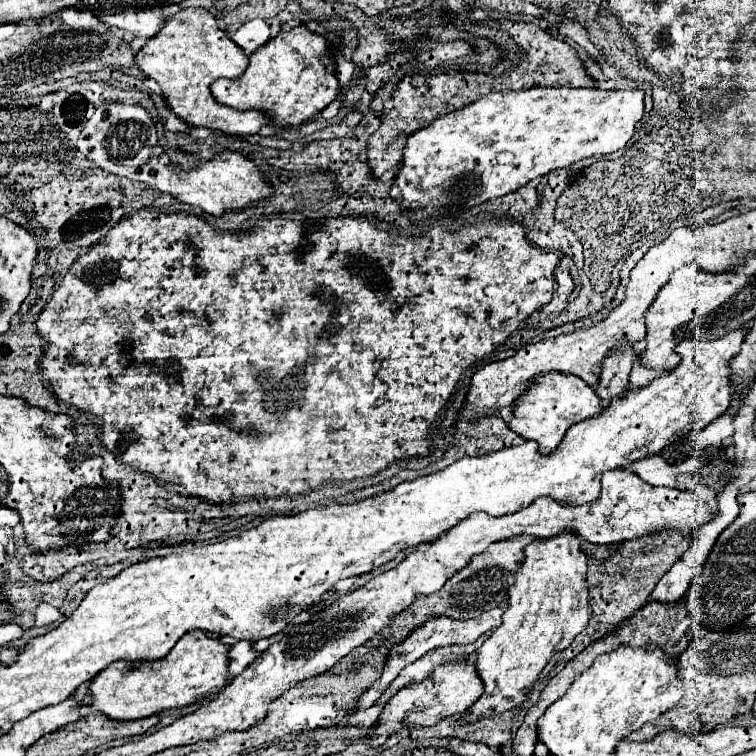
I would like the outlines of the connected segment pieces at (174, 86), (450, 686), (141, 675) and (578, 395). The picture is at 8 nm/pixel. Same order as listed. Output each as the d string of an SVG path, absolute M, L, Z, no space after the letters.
M185 8L169 16L165 26L137 52L135 60L141 72L159 84L177 118L189 126L203 126L225 134L257 134L257 130L267 124L267 118L261 112L233 110L221 106L211 96L211 82L217 78L239 78L241 66L247 66L249 58L223 30L217 28L215 18L209 16L209 10L205 8Z
M465 660L441 664L431 674L431 678L427 678L425 682L401 688L385 704L385 708L383 708L379 720L377 720L377 726L371 732L371 738L375 740L375 746L381 746L381 744L385 744L385 740L391 734L395 734L403 728L411 730L411 728L419 728L419 726L433 726L433 724L437 724L439 720L443 720L451 714L465 712L467 708L471 708L479 700L481 692L483 692L483 686L481 686L481 680L479 680L473 664L467 664Z
M191 630L173 646L165 660L157 660L157 664L141 664L141 668L133 668L133 664L125 662L109 664L89 684L89 706L111 720L139 720L159 712L185 708L227 686L227 652L229 646L219 638L201 630Z
M545 372L539 376L533 376L533 382L517 400L513 408L513 418L507 422L507 426L517 432L525 440L535 440L539 444L541 454L553 452L557 444L563 440L565 430L573 424L579 424L587 418L595 418L601 414L603 406L601 400L595 396L595 390L585 384L581 378L573 374L561 374L561 372Z

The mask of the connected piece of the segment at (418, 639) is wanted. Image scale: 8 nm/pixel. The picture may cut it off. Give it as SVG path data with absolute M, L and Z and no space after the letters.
M503 600L497 608L493 608L493 610L489 610L489 612L485 612L485 614L481 614L479 618L473 618L473 620L449 620L449 618L437 618L437 620L433 620L433 622L429 622L429 624L423 624L421 628L417 628L405 642L401 642L401 646L397 646L397 648L393 648L393 652L389 654L389 664L385 664L385 672L383 672L383 676L381 676L381 680L377 680L377 684L373 686L373 688L369 688L369 692L365 692L365 696L361 696L361 710L365 710L365 708L369 708L369 706L373 706L377 700L379 700L379 696L387 690L387 686L391 684L391 680L395 680L395 676L407 666L407 664L411 664L411 662L415 662L415 660L419 660L423 654L427 654L429 650L433 650L433 648L439 648L439 646L453 646L453 644L471 644L471 642L475 642L481 634L485 634L485 632L491 632L491 630L495 630L499 624L501 624L501 616L503 616L503 612L505 612L505 608L509 606L509 602L507 600Z

